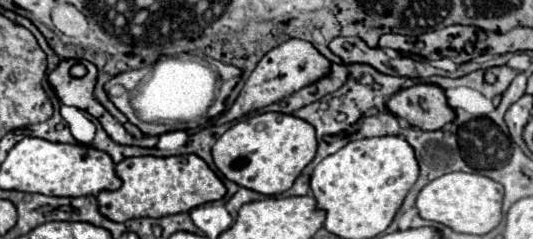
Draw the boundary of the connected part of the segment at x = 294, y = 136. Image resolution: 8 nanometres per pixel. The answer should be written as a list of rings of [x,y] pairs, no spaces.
[[[263,113],[235,123],[213,145],[215,167],[239,187],[263,193],[285,193],[317,151],[315,129],[307,121],[285,113]]]

